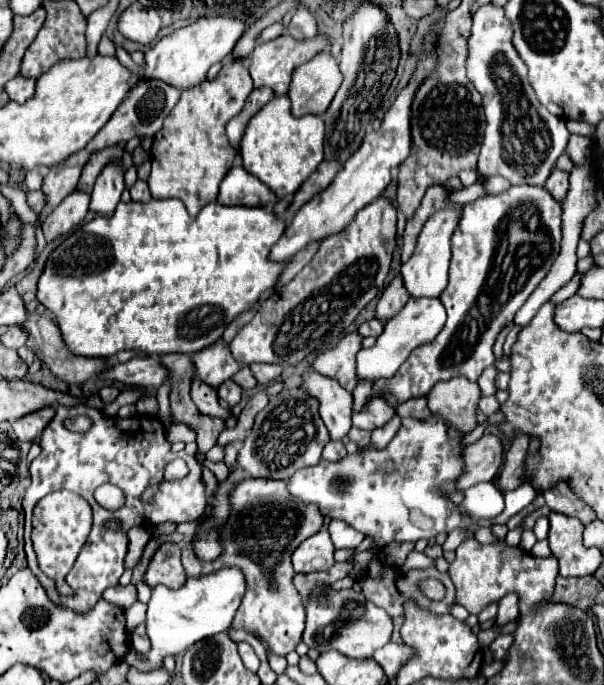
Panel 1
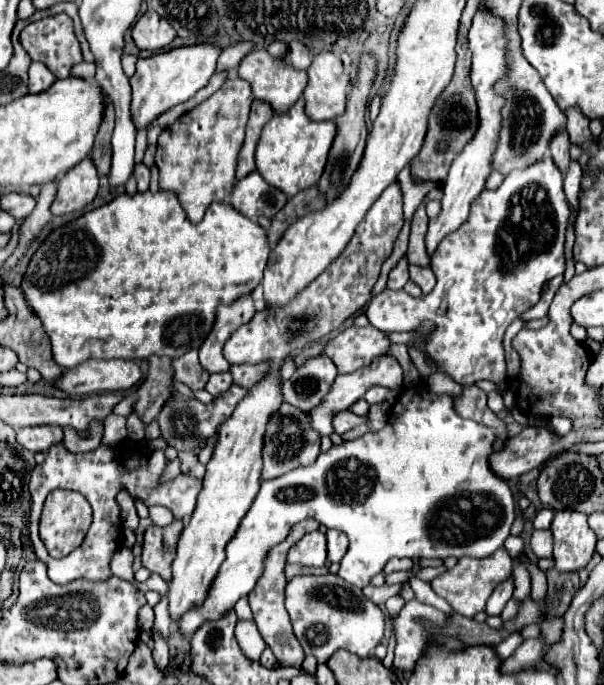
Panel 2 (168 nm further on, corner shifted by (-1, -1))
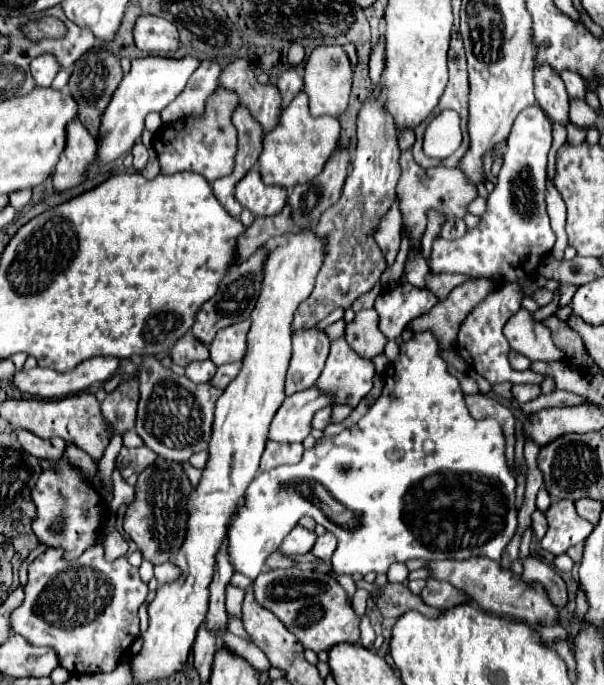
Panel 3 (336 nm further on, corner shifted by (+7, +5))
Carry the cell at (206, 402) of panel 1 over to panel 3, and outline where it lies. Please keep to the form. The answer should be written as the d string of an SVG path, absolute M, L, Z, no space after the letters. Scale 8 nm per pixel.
M187 332L183 338L179 338L171 350L171 358L175 364L187 366L191 360L203 360L209 358L209 348L199 342L191 332Z

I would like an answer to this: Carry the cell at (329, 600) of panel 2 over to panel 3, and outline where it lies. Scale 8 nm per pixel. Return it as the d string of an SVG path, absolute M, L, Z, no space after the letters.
M277 568L269 572L261 572L251 590L255 594L257 604L271 610L289 632L293 632L305 648L313 652L329 650L339 642L359 642L359 616L353 612L343 586L331 576L313 570L299 568Z

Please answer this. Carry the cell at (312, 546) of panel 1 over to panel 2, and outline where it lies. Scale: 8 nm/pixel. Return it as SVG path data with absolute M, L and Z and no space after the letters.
M315 530L305 534L287 556L287 562L301 564L301 566L323 566L327 562L327 540L325 534Z

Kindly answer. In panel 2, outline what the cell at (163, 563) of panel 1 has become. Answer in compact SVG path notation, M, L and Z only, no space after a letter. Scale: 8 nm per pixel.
M175 520L165 528L151 526L145 532L141 562L149 572L159 574L165 582L171 580L171 562L175 558L175 548L177 548L181 530L183 530L183 522Z

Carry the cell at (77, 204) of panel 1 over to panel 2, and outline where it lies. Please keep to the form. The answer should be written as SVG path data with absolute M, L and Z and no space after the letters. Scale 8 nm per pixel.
M87 156L79 166L73 166L63 178L59 178L59 190L51 206L53 216L65 216L83 210L97 196L99 178L95 176L95 166Z

